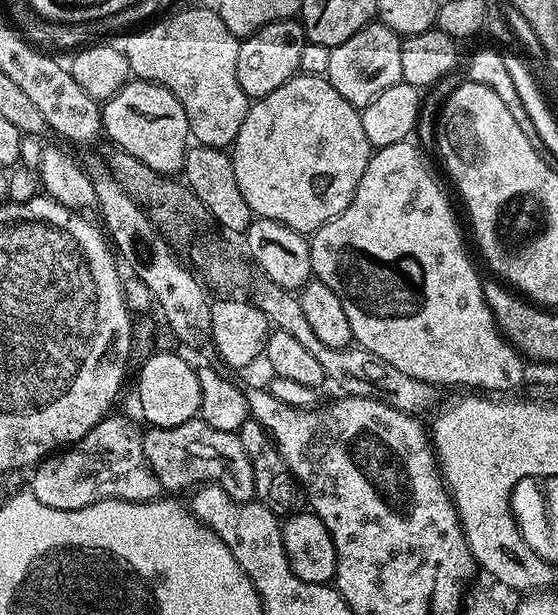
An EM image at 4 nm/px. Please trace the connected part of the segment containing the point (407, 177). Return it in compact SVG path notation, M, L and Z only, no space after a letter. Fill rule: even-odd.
M414 141L377 148L371 154L368 169L364 169L364 177L360 177L360 185L356 185L356 193L348 209L344 209L344 213L340 213L335 219L324 224L320 230L315 231L309 236L309 241L313 278L328 285L328 289L332 289L336 297L340 297L340 305L344 305L344 313L348 316L348 325L352 325L354 343L357 346L368 349L368 353L376 353L376 357L381 357L383 361L388 361L388 365L408 373L408 377L416 377L420 381L428 381L443 388L462 387L458 389L477 389L482 393L514 393L517 392L514 390L525 381L527 360L502 334L498 320L495 319L486 301L483 280L481 278L478 280L478 271L474 268L465 245L462 244L462 231L454 220L450 199L442 192L442 187L438 184L425 153L414 144Z

